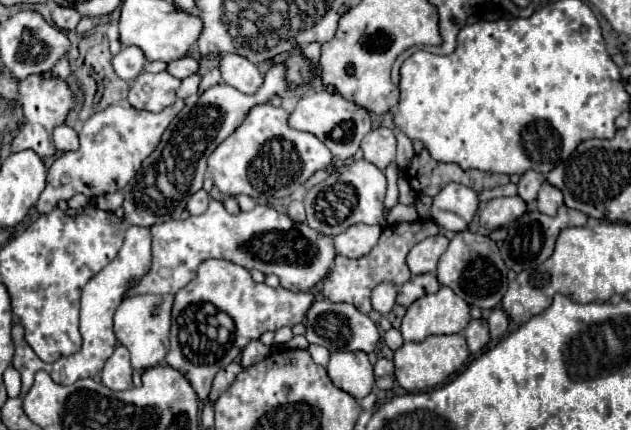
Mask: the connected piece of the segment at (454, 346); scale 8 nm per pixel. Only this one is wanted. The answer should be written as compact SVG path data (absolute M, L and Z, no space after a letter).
M461 334L451 336L429 336L423 342L405 342L395 352L395 382L407 392L423 392L443 384L451 374L455 374L465 360L469 358L469 350L465 338Z

